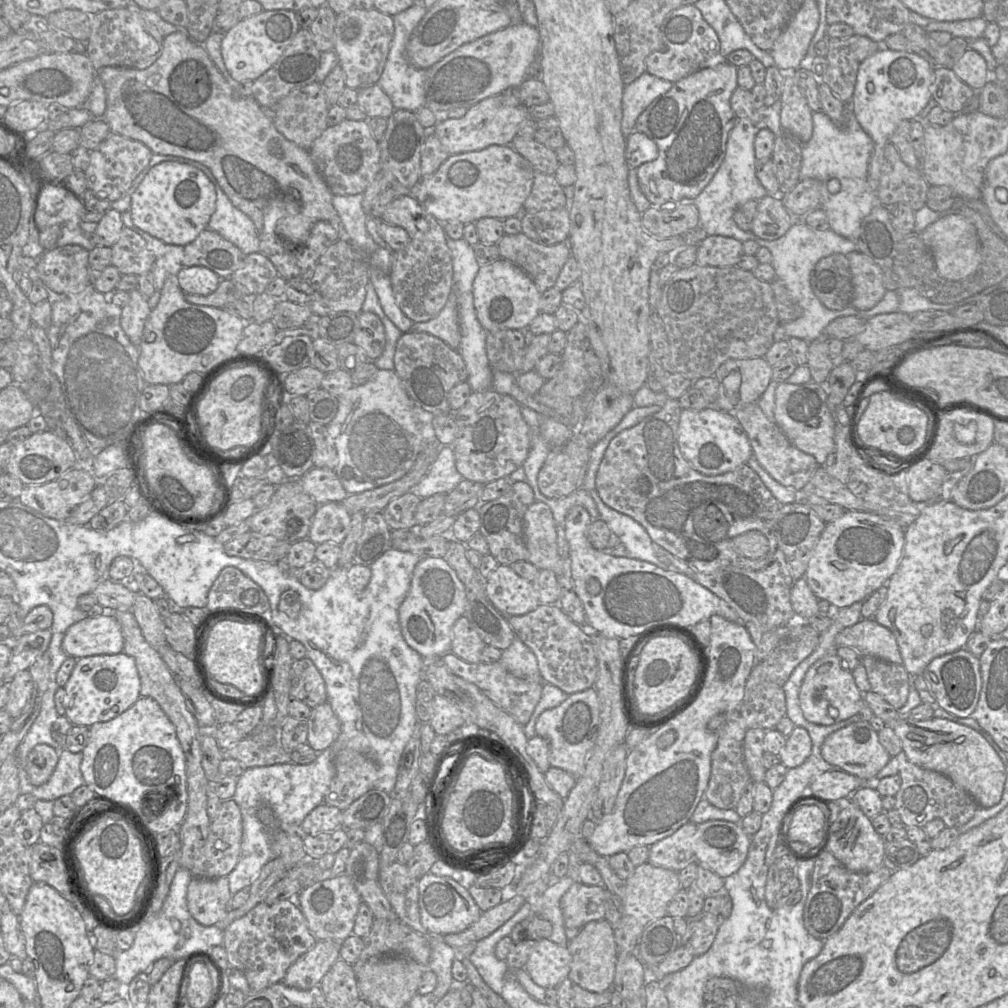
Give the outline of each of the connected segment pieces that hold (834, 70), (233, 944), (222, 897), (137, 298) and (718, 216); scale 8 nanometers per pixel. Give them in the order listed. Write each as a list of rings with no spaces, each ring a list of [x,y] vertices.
[[[856,34],[849,38],[827,38],[827,40],[829,50],[825,57],[828,61],[828,67],[825,73],[818,77],[819,81],[827,84],[842,102],[850,105],[861,63],[882,49],[882,44]]]
[[[287,899],[274,904],[261,902],[233,921],[224,930],[223,946],[230,968],[245,976],[251,992],[260,992],[282,982],[289,967],[317,941],[295,899]]]
[[[227,877],[193,878],[186,893],[191,916],[203,926],[212,926],[226,916],[232,895]]]
[[[138,289],[129,293],[129,301],[121,310],[120,324],[134,345],[139,345],[144,330],[144,325],[151,309],[148,298],[144,298]]]
[[[779,99],[771,106],[755,110],[749,117],[738,118],[730,131],[723,162],[710,183],[694,199],[694,204],[699,211],[699,226],[708,236],[721,235],[741,242],[758,238],[751,231],[740,229],[733,219],[733,214],[738,206],[749,200],[759,201],[767,195],[767,190],[756,176],[754,141],[757,133],[764,128],[771,130],[776,137],[784,133],[780,124],[781,108],[782,103]]]

